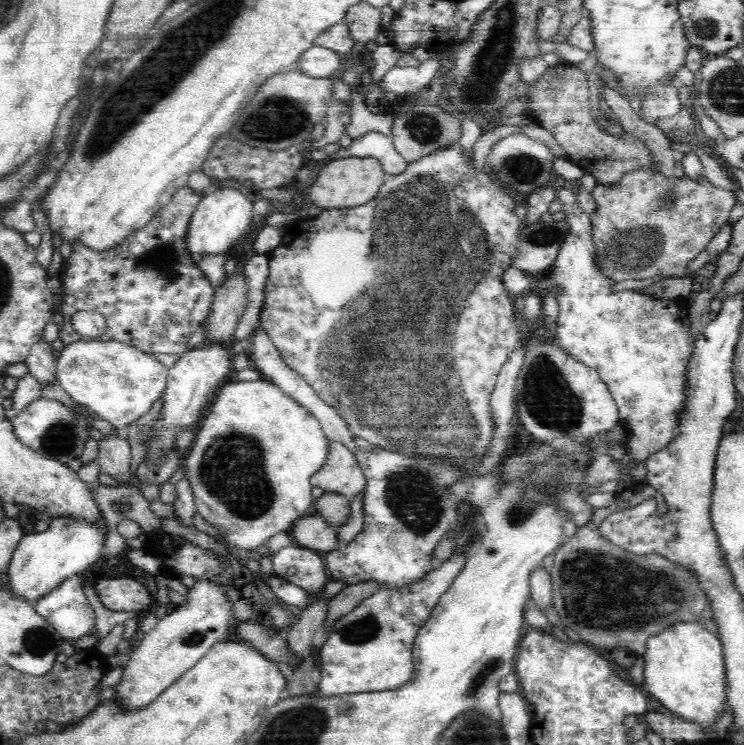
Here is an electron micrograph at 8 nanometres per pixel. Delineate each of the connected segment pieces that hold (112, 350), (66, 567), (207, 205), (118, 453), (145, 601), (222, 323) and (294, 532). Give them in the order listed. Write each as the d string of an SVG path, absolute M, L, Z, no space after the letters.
M82 338L64 345L55 359L55 378L60 386L80 404L104 415L119 430L144 416L163 396L167 376L168 368L154 355L119 340Z
M56 516L50 528L40 534L25 534L18 543L10 566L8 587L16 596L33 604L41 596L55 589L64 579L86 570L104 555L104 542L108 536L108 524L104 518L99 523L76 519L76 516Z
M231 188L207 190L191 217L185 232L186 251L193 259L200 256L220 255L235 247L238 238L244 234L253 218L253 202L240 190Z
M98 434L97 461L102 473L109 474L115 480L128 483L132 478L130 462L132 454L125 435Z
M132 577L100 579L94 590L110 610L144 611L152 604L153 596L139 579Z
M238 268L237 272L216 287L208 320L204 324L205 340L223 343L232 338L248 301L244 277L242 270Z
M310 514L296 520L289 531L295 544L312 550L335 551L340 544L335 527L318 514Z

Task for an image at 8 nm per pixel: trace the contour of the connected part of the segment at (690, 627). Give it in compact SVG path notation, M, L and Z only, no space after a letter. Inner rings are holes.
M677 622L662 632L649 636L642 657L644 658L644 676L646 676L646 684L644 684L646 694L660 701L668 711L678 713L679 718L683 720L692 721L693 724L704 725L704 727L716 723L723 713L724 702L728 700L724 654L718 639L698 622Z

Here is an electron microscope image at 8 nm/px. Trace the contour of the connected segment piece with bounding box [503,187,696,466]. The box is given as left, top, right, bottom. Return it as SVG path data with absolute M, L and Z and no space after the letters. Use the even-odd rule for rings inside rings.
M570 187L562 188L556 194L556 198L562 202L568 232L561 244L560 254L550 268L552 276L548 276L546 280L539 280L537 276L512 266L503 274L503 281L513 297L528 292L532 284L534 288L539 288L540 293L556 287L562 288L555 297L560 307L560 315L556 322L556 343L572 359L594 369L607 384L608 391L619 408L619 424L626 422L628 426L623 428L630 428L626 444L629 453L627 460L632 459L640 466L645 464L652 454L660 452L660 448L665 448L679 433L676 424L679 423L680 408L684 408L683 390L687 381L685 374L696 340L689 329L688 304L684 300L657 298L635 290L613 292L610 287L615 281L604 276L593 260L596 257L596 248L592 242L591 218L581 210L578 197L574 196Z

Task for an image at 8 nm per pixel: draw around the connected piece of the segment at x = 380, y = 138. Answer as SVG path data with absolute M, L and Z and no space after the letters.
M370 131L364 136L353 139L348 148L341 147L339 151L331 154L328 159L332 161L351 156L377 158L386 176L398 175L404 172L409 163L396 150L391 137L376 131Z

